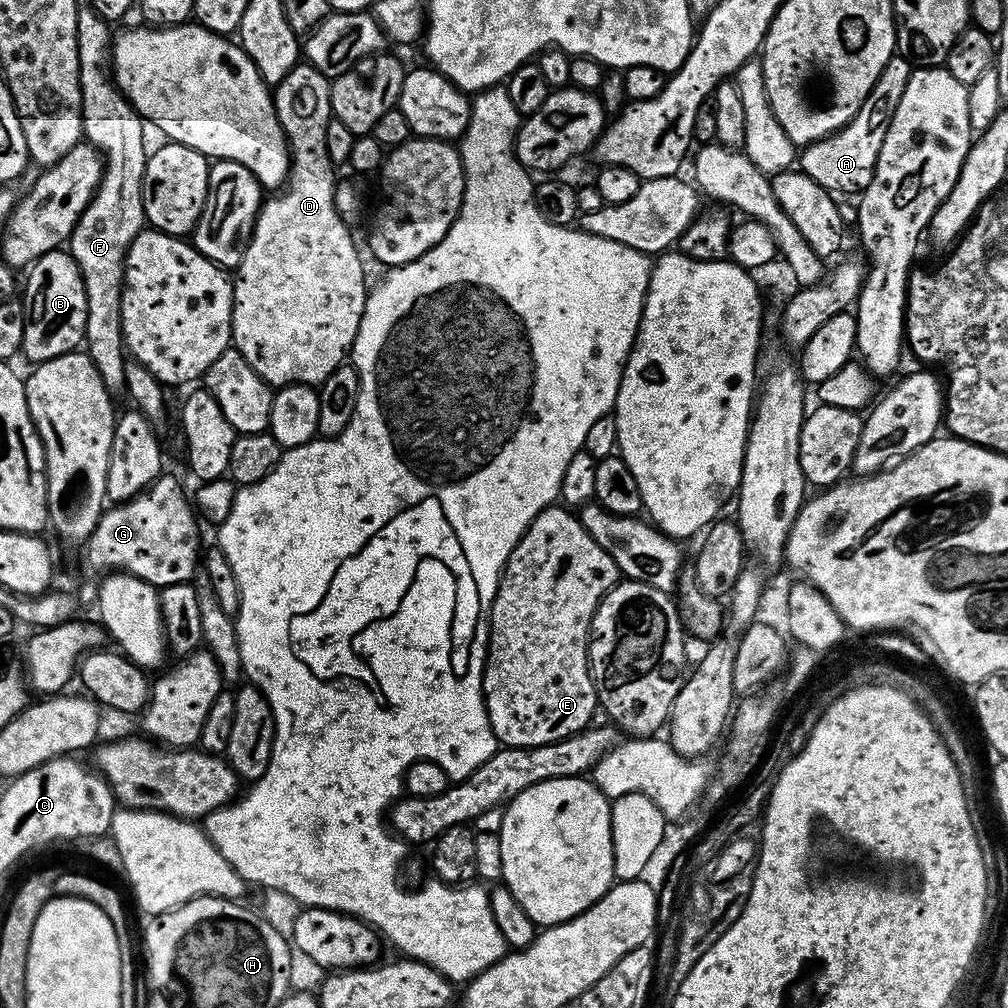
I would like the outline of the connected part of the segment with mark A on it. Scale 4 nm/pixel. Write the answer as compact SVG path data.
M893 54L890 62L878 74L878 82L870 90L866 102L854 114L854 118L837 132L827 136L825 140L814 140L799 153L798 168L818 186L830 193L853 192L859 194L874 178L874 170L878 162L878 154L882 150L882 142L886 142L886 130L892 121L898 102L902 102L902 94L906 91L906 82L910 78L913 65L903 55Z

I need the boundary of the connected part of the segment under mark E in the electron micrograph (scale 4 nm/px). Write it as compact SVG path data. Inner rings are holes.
M567 507L544 508L538 514L538 518L530 522L526 534L522 534L522 538L516 543L510 558L504 564L504 570L500 574L500 585L492 603L492 612L488 616L488 656L484 660L484 705L488 711L490 726L501 745L510 748L542 746L550 742L558 742L567 736L573 736L575 732L581 732L583 728L593 723L592 715L598 712L598 701L592 672L588 668L588 635L592 629L592 619L600 604L600 599L620 579L620 567L614 562L614 558L610 558L610 554L606 554L606 550L602 550L602 546L598 546L598 542L592 540L587 530L580 525L579 519Z

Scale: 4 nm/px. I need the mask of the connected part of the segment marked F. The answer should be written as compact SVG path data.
M84 6L77 11L76 41L82 94L80 117L84 127L82 136L100 151L104 162L104 177L96 187L92 201L74 226L70 251L74 262L78 262L82 282L86 286L83 347L109 393L117 394L116 392L125 391L126 378L126 345L122 330L124 259L136 235L146 227L142 190L150 152L149 149L144 149L145 121L136 111L133 101L121 92L119 83L110 75L110 49L114 44L114 32L108 28L111 28L109 21L103 20L91 7Z

